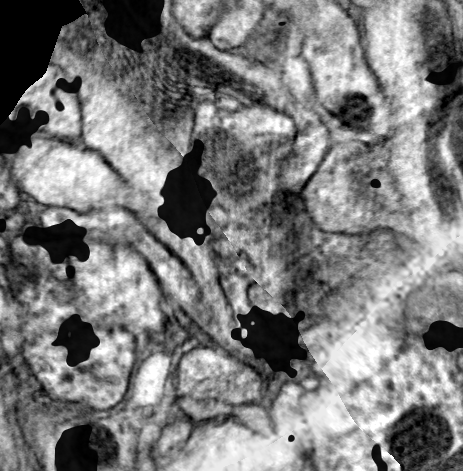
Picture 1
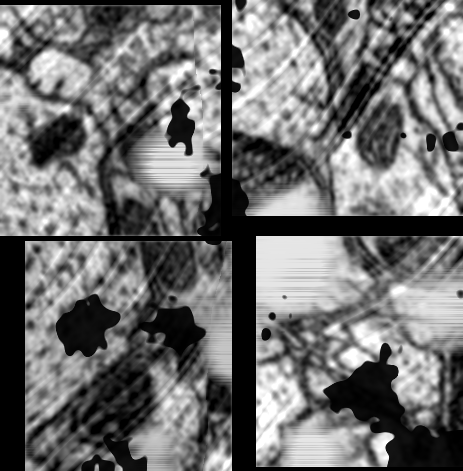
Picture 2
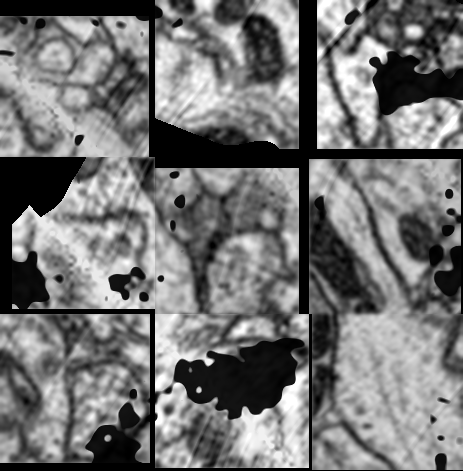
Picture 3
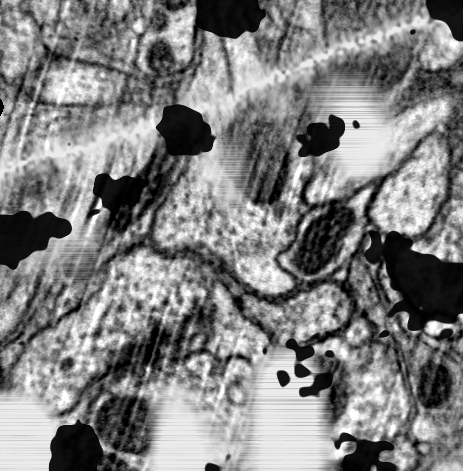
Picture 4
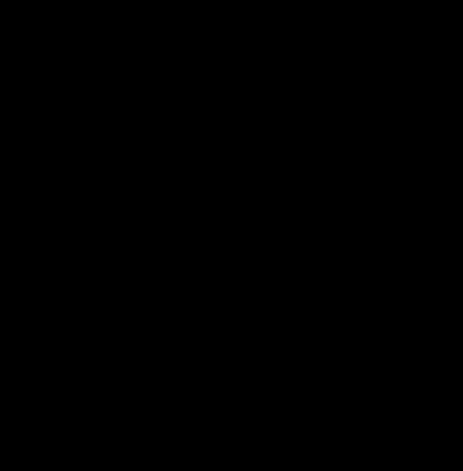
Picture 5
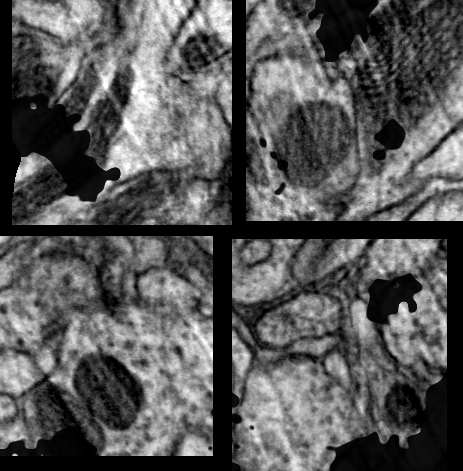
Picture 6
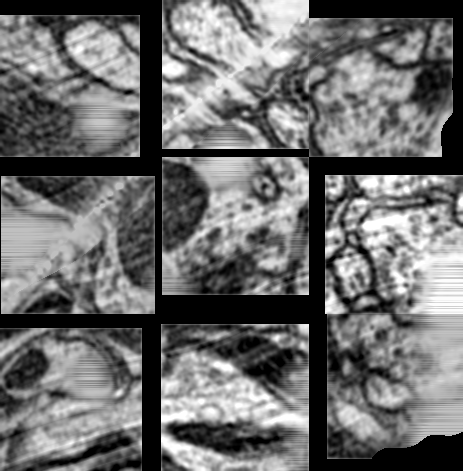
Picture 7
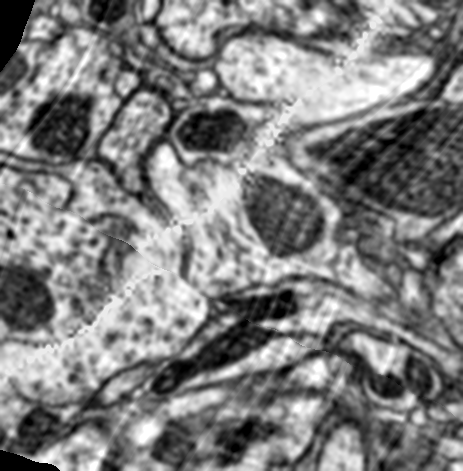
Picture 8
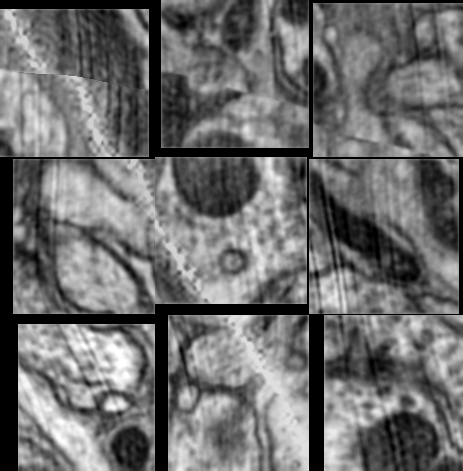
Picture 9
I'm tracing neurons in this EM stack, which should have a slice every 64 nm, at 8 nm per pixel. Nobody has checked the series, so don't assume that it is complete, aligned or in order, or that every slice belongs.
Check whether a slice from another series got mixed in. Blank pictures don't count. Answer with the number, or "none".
2

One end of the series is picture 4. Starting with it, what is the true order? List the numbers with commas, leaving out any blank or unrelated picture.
4, 8, 9, 7, 6, 1, 3

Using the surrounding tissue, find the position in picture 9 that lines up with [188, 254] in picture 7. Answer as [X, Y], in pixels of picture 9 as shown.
[267, 192]

